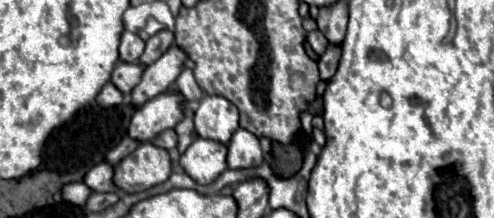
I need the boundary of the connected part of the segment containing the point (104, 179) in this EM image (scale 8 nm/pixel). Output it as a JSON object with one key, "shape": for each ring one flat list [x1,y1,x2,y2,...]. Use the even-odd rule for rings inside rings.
{"shape":[[102,161,98,165,94,165,86,175,84,175,84,183,92,189,92,191,118,191,112,185,112,165,108,161]]}

